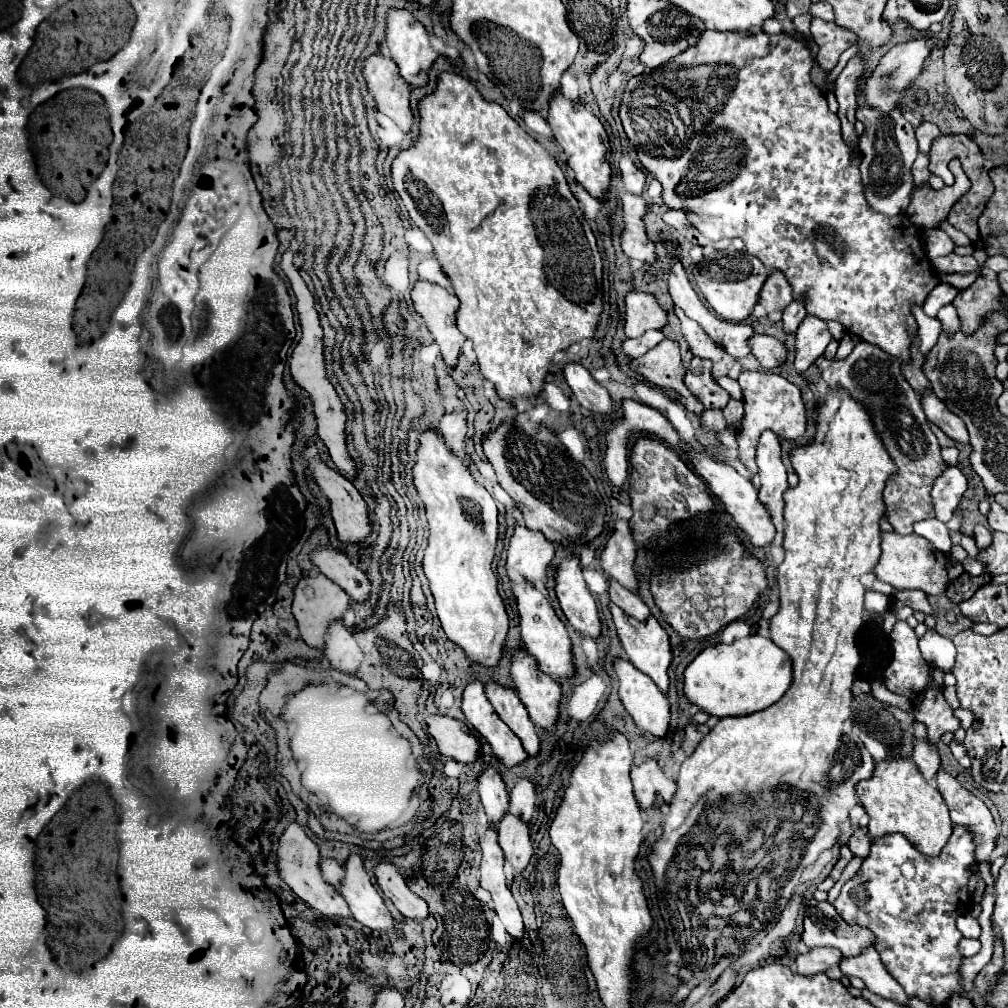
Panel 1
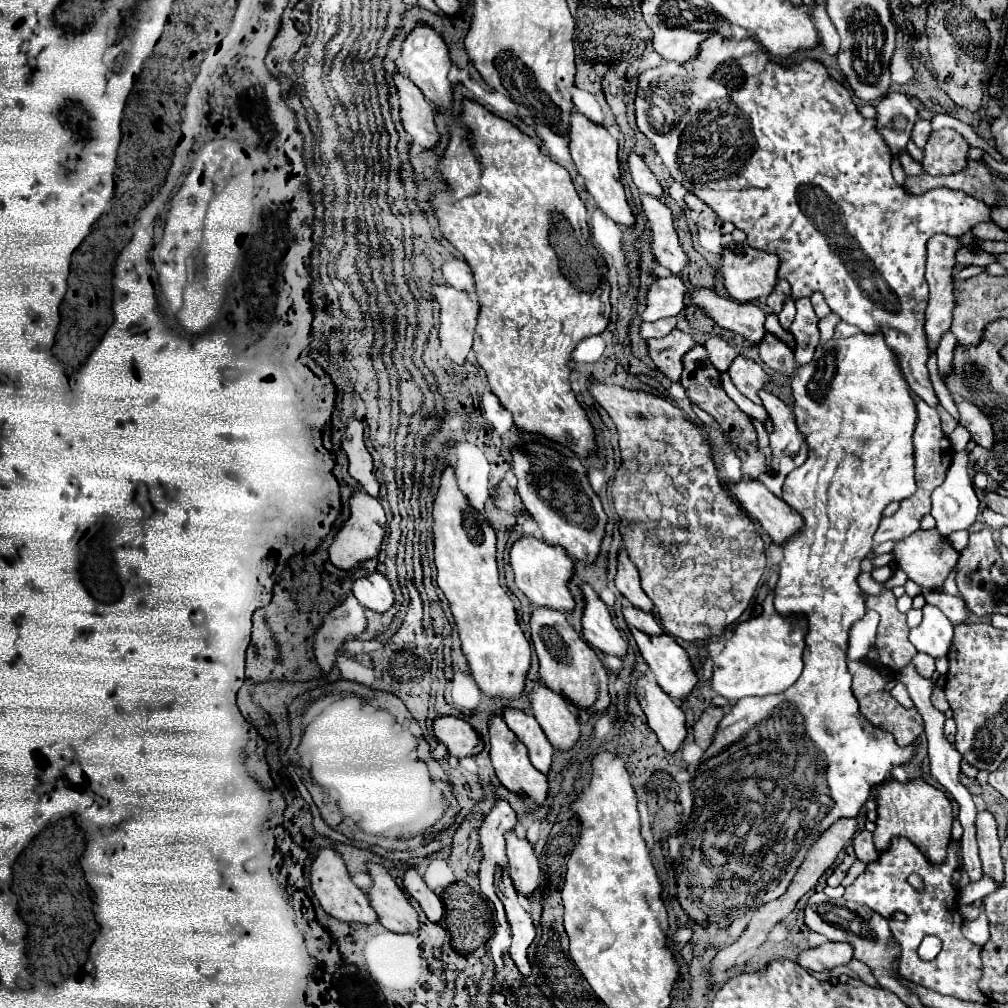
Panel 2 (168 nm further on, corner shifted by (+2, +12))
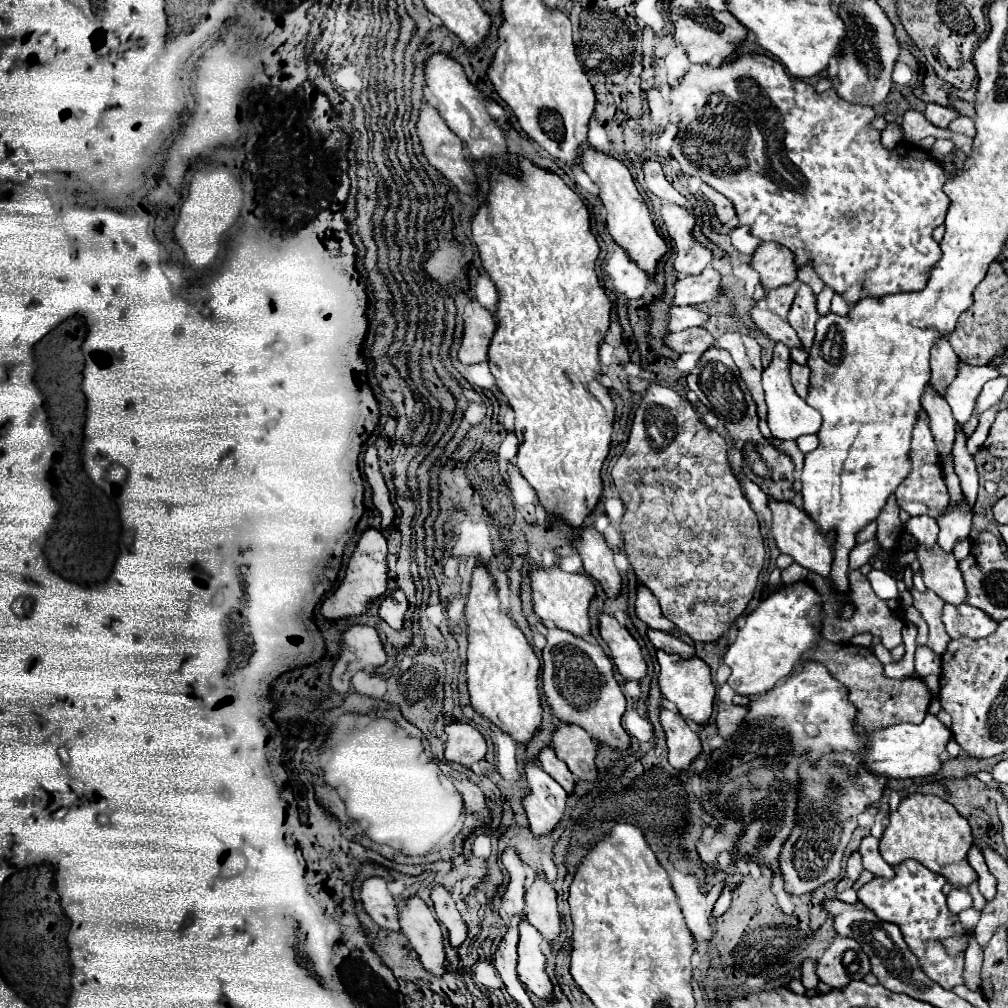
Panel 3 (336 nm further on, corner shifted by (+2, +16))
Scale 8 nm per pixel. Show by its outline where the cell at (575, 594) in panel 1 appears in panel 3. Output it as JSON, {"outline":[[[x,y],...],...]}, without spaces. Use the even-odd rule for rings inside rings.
{"outline":[[[604,610],[598,612],[598,632],[612,652],[612,660],[624,678],[640,680],[646,676],[646,662],[634,636]]]}

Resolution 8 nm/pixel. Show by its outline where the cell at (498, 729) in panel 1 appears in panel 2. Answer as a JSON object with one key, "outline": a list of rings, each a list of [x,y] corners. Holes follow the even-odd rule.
{"outline":[[[502,718],[490,720],[490,744],[492,744],[492,750],[490,750],[492,766],[494,766],[496,776],[502,782],[502,786],[506,786],[510,792],[514,792],[518,796],[526,796],[528,800],[532,800],[538,806],[542,806],[548,796],[548,790],[550,790],[548,778],[532,766],[532,762],[528,758],[528,748],[516,738],[516,734],[506,726],[506,722]]]}

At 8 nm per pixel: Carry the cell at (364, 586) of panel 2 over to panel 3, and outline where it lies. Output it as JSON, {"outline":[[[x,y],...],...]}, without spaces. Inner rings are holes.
{"outline":[[[400,588],[392,590],[390,596],[382,598],[382,604],[378,608],[378,614],[384,622],[388,622],[394,630],[402,628],[402,620],[404,620],[404,612],[408,608],[408,600],[404,596],[404,592]]]}

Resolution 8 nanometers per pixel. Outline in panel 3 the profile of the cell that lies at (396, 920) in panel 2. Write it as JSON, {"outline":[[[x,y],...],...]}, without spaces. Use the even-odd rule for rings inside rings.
{"outline":[[[416,894],[404,900],[404,908],[400,908],[400,932],[410,940],[426,970],[432,974],[444,974],[440,924]]]}

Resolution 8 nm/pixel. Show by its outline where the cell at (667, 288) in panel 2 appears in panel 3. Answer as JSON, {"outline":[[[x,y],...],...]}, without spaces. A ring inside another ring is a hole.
{"outline":[[[708,266],[698,276],[678,278],[674,282],[674,290],[676,294],[674,294],[672,306],[688,306],[688,304],[702,304],[702,302],[714,300],[722,296],[720,274],[712,266]]]}

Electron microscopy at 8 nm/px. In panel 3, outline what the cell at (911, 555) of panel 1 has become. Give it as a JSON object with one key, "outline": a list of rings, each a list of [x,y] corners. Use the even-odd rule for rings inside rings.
{"outline":[[[938,544],[934,546],[916,546],[916,558],[920,562],[924,584],[936,592],[948,604],[964,604],[966,590],[962,572],[952,552],[944,552]]]}

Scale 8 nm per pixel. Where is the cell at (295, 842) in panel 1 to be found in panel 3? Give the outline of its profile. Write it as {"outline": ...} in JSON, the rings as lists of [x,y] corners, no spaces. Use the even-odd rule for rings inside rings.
{"outline":[[[366,878],[358,888],[358,898],[362,902],[364,912],[386,930],[400,930],[398,926],[398,910],[396,900],[390,896],[386,888],[386,880],[382,878]]]}

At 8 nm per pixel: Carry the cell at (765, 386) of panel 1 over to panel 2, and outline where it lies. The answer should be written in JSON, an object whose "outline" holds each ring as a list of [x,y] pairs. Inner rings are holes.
{"outline":[[[738,356],[732,364],[730,364],[730,370],[728,370],[734,386],[746,396],[750,398],[752,402],[760,404],[760,398],[758,398],[758,392],[760,388],[766,386],[768,382],[768,376],[764,374],[764,370],[750,358],[744,358],[744,356]]]}

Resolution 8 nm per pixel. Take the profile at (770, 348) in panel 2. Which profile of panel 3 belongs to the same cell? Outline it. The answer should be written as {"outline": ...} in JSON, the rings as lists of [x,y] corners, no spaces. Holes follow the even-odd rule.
{"outline":[[[790,362],[790,380],[792,380],[796,394],[802,398],[806,398],[806,394],[808,394],[808,378],[810,378],[808,366],[800,366],[796,362]]]}

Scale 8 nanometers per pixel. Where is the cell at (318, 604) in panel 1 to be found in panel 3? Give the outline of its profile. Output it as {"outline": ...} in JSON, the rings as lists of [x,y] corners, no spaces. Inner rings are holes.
{"outline":[[[352,624],[342,632],[342,642],[338,648],[338,660],[330,672],[330,686],[346,694],[350,688],[350,678],[362,670],[380,666],[386,662],[386,654],[378,640],[374,628],[366,624]]]}

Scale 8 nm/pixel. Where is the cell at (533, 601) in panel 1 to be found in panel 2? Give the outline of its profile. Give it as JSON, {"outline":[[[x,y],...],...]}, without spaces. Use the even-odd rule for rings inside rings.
{"outline":[[[534,608],[530,628],[534,650],[540,660],[540,680],[544,680],[552,692],[562,694],[584,710],[592,708],[602,694],[602,710],[606,710],[612,702],[608,694],[608,672],[596,650],[578,636],[578,632],[568,624],[566,616],[562,612],[552,612],[550,608]]]}

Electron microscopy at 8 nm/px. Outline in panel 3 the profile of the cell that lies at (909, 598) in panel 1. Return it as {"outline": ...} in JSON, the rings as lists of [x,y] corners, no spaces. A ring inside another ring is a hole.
{"outline":[[[946,604],[942,612],[942,622],[950,638],[986,638],[996,630],[996,622],[990,620],[980,608],[960,604]]]}

